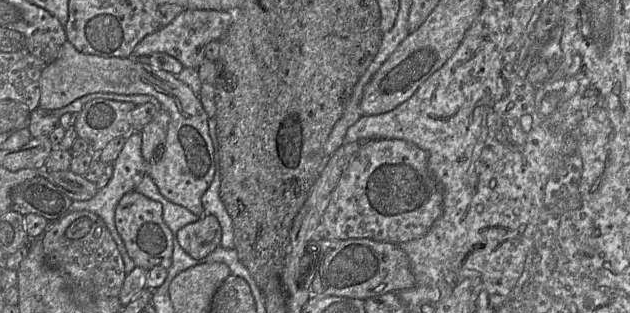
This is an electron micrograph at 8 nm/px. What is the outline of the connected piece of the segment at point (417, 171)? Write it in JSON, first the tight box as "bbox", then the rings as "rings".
{"bbox":[319,139,444,245],"rings":[[[402,139],[365,141],[350,161],[331,194],[319,225],[319,236],[327,240],[367,238],[401,245],[425,235],[443,211],[444,195],[431,172],[425,150]]]}

